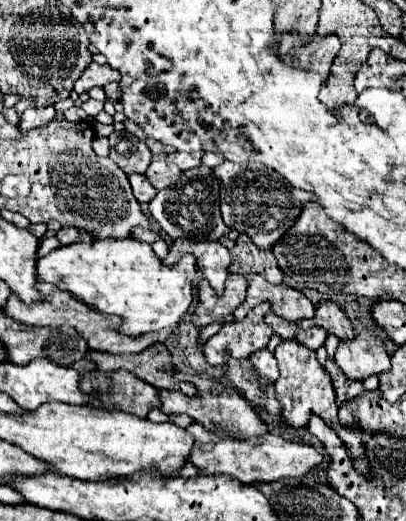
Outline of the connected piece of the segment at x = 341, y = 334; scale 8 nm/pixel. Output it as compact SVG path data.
M320 302L320 306L316 308L316 316L312 320L300 320L298 326L304 330L308 330L312 326L320 326L328 334L334 334L338 340L352 340L354 338L354 330L352 330L350 320L332 302Z

